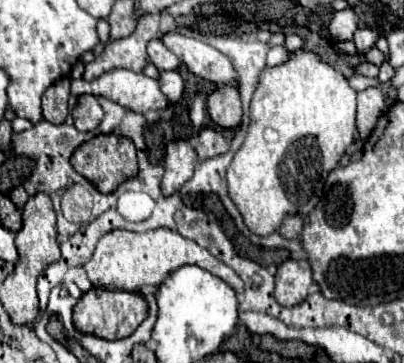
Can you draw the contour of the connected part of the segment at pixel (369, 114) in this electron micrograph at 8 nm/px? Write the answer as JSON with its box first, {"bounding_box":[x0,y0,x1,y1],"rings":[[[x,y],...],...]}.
{"bounding_box":[356,87,384,141],"rings":[[[368,87],[364,91],[358,91],[356,127],[358,127],[358,137],[362,141],[368,139],[382,111],[384,111],[384,95],[378,87]]]}

